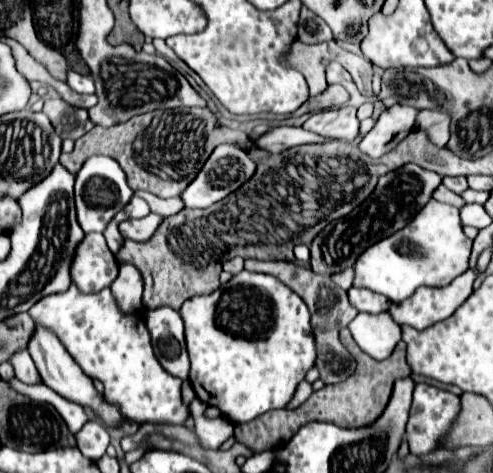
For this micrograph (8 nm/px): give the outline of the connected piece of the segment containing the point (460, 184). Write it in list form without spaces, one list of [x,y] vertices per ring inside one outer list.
[[[457,176],[457,178],[443,178],[443,184],[449,188],[449,190],[453,190],[455,194],[463,194],[469,186],[467,186],[467,180],[465,178],[461,178],[461,176]]]

